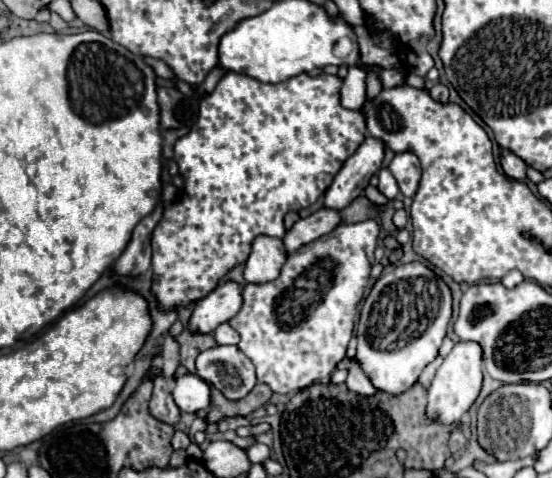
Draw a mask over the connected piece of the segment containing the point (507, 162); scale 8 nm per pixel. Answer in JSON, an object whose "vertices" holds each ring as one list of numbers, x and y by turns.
{"vertices":[[503,148,499,150,499,156,501,156,501,168,509,178,513,178,513,180,525,180,527,178,525,176,527,164,519,156,515,156,513,152,503,150]]}

